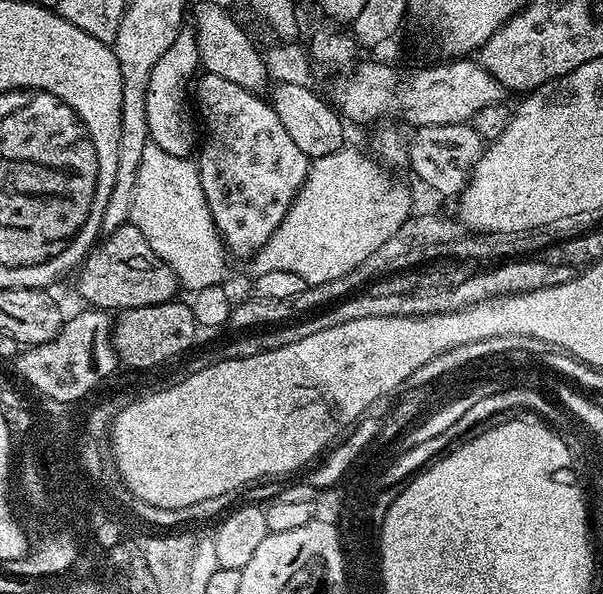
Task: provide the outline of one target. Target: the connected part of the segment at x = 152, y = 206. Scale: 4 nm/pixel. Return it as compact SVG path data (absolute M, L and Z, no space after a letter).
M151 141L146 144L134 186L130 221L150 241L156 256L174 269L176 282L183 290L185 287L195 293L225 282L230 256L206 205L200 168L191 158L166 153Z

